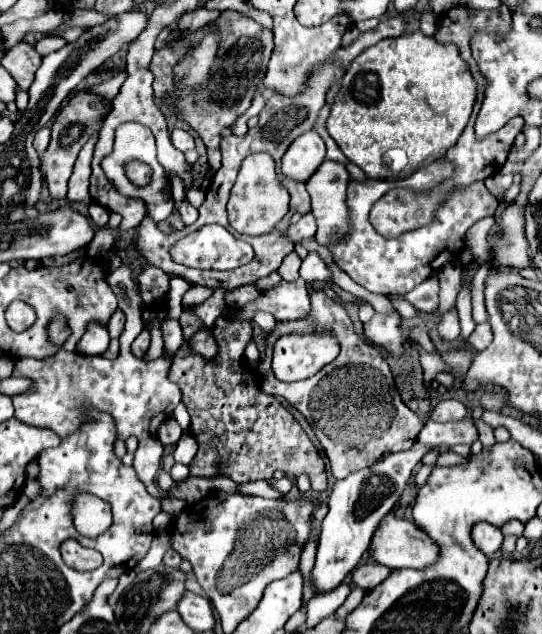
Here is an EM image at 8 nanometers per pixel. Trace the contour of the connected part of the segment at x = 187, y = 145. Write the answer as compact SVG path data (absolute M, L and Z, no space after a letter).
M174 129L170 137L172 137L172 143L174 143L176 149L180 149L180 151L194 149L194 139L192 139L192 135L186 133L184 129Z

